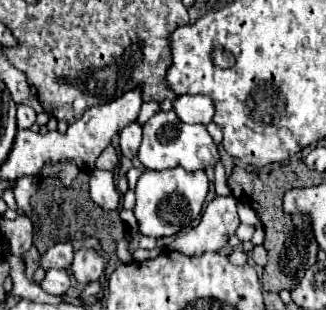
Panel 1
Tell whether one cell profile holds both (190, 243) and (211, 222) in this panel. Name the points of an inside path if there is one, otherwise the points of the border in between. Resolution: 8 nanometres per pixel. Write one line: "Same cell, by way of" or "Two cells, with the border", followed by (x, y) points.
Same cell, by way of (203, 236)

